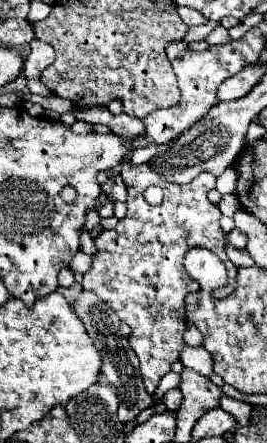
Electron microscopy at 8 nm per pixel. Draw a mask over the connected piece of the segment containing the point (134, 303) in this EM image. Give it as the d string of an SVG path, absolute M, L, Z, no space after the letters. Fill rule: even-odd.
M122 162L120 174L128 188L128 212L114 230L102 230L94 238L96 254L92 256L92 268L82 278L82 288L102 298L118 318L132 328L128 342L140 360L144 388L154 394L158 382L170 372L172 362L180 360L180 352L186 346L182 340L182 332L186 330L184 298L186 294L200 290L198 282L184 270L184 254L190 246L204 246L224 260L228 268L228 286L212 292L212 298L216 300L234 292L236 266L226 256L220 210L206 198L208 190L216 184L212 174L198 174L188 186L162 180L148 164L132 166L130 162ZM148 186L160 186L164 190L162 204L146 206L144 192Z

